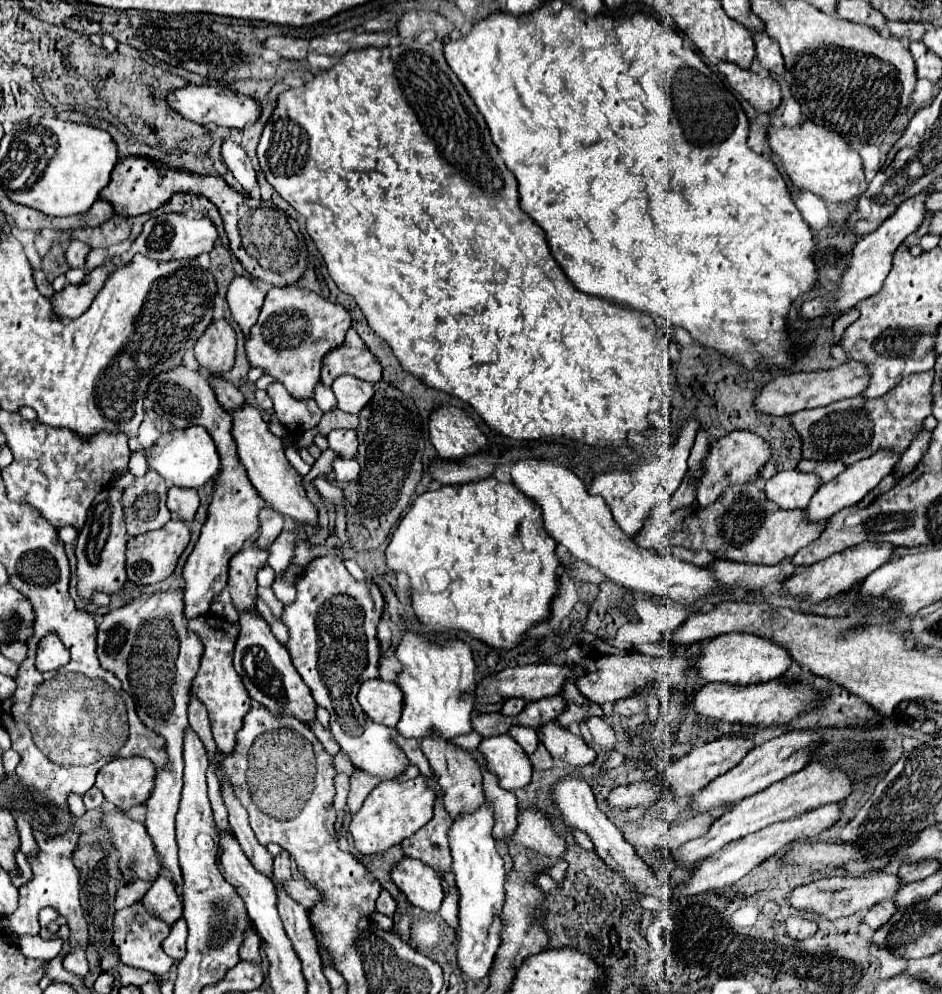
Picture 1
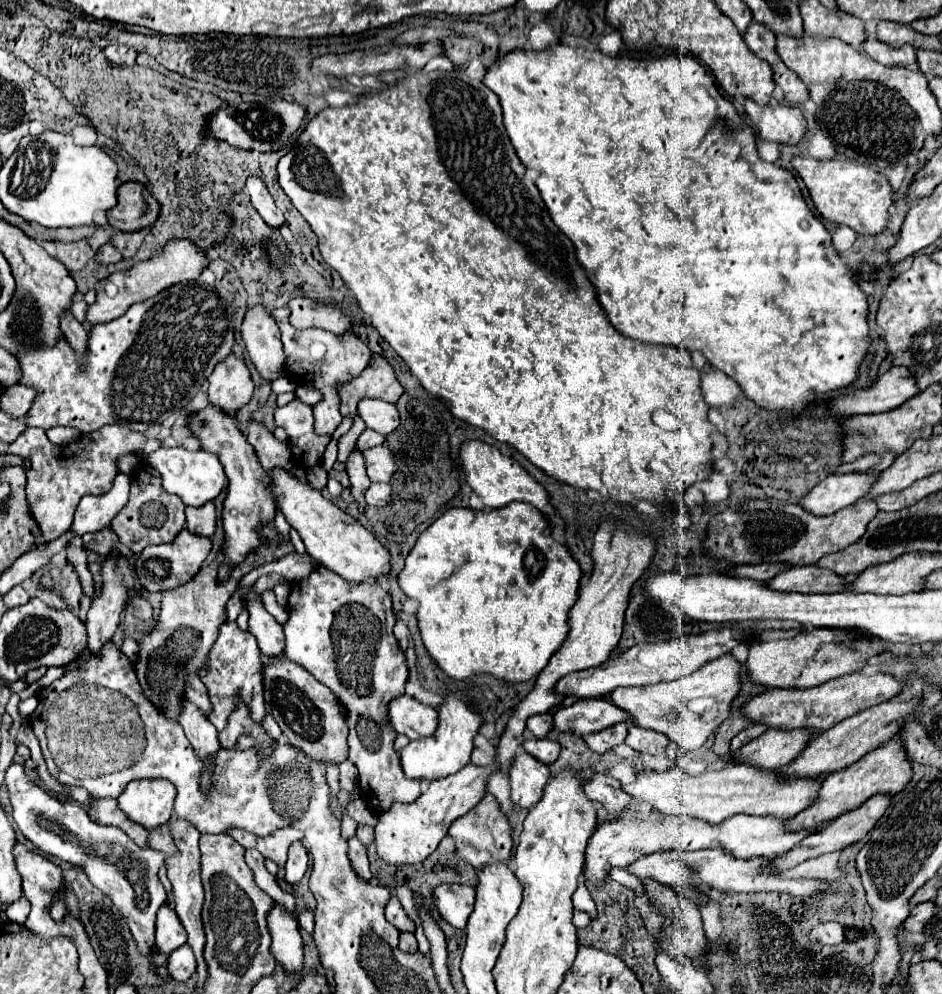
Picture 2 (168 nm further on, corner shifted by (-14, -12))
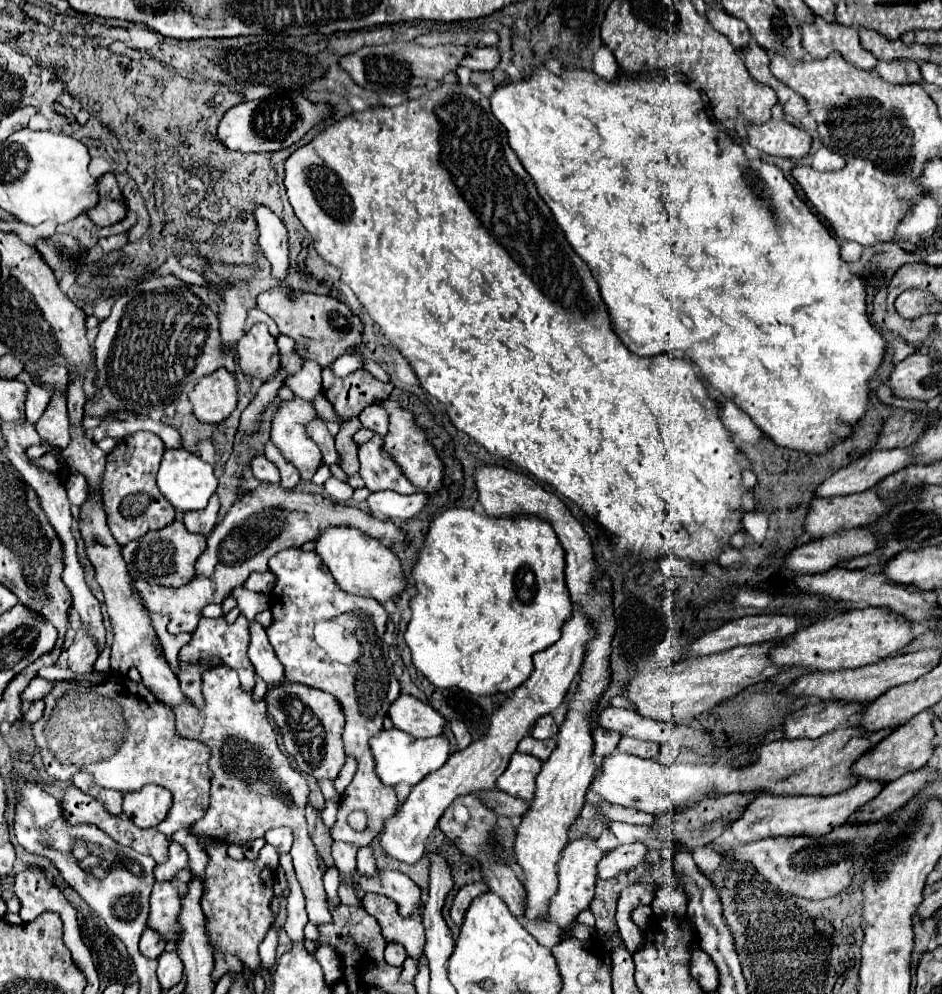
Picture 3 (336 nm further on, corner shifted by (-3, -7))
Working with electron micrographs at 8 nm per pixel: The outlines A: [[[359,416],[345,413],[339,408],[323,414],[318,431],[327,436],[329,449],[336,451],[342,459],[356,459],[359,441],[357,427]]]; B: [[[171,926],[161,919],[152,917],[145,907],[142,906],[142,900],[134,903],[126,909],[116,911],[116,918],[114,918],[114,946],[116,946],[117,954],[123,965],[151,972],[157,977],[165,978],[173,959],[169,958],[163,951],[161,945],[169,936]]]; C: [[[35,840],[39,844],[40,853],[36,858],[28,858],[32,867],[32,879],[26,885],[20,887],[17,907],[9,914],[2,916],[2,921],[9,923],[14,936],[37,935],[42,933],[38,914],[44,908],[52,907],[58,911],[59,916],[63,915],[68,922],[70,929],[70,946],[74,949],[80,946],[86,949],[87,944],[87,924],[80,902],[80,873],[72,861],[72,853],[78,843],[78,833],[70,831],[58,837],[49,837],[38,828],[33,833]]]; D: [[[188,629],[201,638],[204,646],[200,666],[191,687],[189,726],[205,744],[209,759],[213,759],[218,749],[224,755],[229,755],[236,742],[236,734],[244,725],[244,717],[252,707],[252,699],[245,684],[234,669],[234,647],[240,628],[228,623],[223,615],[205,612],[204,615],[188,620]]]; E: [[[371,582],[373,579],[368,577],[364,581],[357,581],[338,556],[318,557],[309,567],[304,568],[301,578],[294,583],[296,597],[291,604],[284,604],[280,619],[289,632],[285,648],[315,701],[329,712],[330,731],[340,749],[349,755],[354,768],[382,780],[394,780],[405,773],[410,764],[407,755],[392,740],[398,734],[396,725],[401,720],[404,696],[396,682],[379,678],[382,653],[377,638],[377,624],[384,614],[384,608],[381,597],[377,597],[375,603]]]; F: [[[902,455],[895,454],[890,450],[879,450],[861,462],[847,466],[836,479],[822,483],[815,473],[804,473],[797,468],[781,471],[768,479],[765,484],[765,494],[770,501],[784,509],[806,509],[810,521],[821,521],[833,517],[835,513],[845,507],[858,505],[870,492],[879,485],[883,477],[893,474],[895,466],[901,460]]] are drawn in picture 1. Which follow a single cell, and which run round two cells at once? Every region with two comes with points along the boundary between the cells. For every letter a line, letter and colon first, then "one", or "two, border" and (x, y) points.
A: two, border (355, 430), (334, 428), (327, 435)
B: one
C: one
D: two, border (191, 693), (201, 701), (207, 711), (209, 732), (218, 748)
E: two, border (378, 678), (368, 678), (359, 687), (357, 701), (374, 721), (395, 728)
F: two, border (824, 484), (812, 495), (806, 508)

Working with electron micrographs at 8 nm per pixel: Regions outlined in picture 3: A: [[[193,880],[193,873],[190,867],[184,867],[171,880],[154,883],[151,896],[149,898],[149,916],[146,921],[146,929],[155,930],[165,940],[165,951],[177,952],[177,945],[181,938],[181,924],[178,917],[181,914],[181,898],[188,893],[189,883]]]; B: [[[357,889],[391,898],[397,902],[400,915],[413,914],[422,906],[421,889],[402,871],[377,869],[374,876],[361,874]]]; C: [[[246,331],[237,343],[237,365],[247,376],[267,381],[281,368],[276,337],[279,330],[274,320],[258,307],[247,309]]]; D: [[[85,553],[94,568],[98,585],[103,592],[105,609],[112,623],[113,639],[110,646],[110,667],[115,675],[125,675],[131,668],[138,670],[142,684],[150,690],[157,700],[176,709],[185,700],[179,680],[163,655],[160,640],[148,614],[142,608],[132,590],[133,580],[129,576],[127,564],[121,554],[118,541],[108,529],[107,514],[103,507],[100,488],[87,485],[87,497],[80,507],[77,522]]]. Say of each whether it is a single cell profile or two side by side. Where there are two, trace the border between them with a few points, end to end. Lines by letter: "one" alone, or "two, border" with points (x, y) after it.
A: one
B: one
C: two, border (246, 328), (261, 322), (275, 337)
D: one

